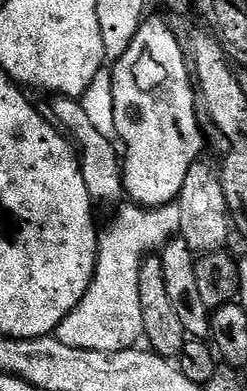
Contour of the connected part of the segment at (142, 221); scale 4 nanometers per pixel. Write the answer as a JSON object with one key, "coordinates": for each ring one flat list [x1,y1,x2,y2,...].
{"coordinates":[[177,203,164,204,161,208,148,209,145,216,137,216,138,209,128,206,113,220,113,228,100,233,97,238,97,265,91,278,91,286,87,286,87,294,59,322,55,333,63,346,71,346,75,350,99,350,100,352,118,352,134,347,144,337,143,309,139,307,139,270,143,266,145,257,164,248,167,241,174,239,181,231,181,215]]}

